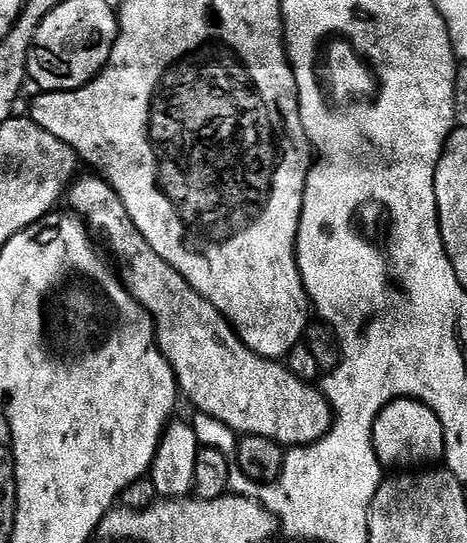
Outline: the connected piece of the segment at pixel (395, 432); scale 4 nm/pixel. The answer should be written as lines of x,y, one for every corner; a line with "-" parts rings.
394,399
375,419
373,425
373,449
377,453
380,464
384,468
390,469
427,469
438,459
444,458
447,442
443,440
443,423
437,417
433,408
427,407
419,399

